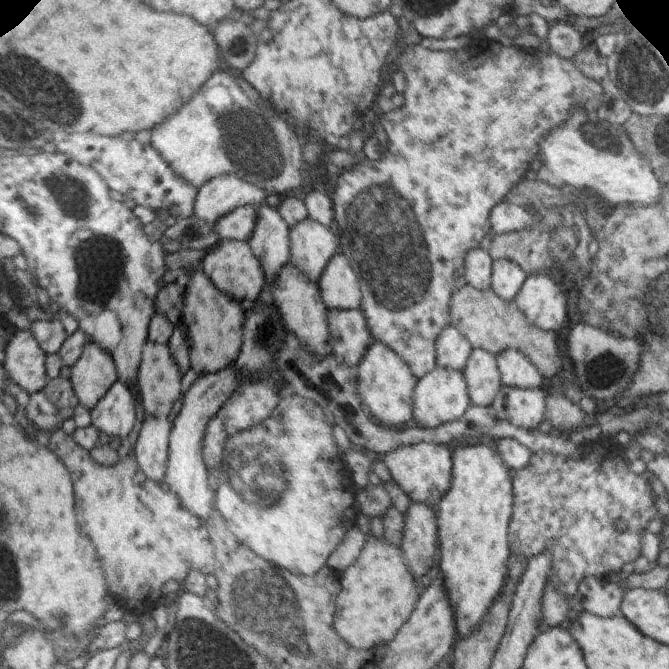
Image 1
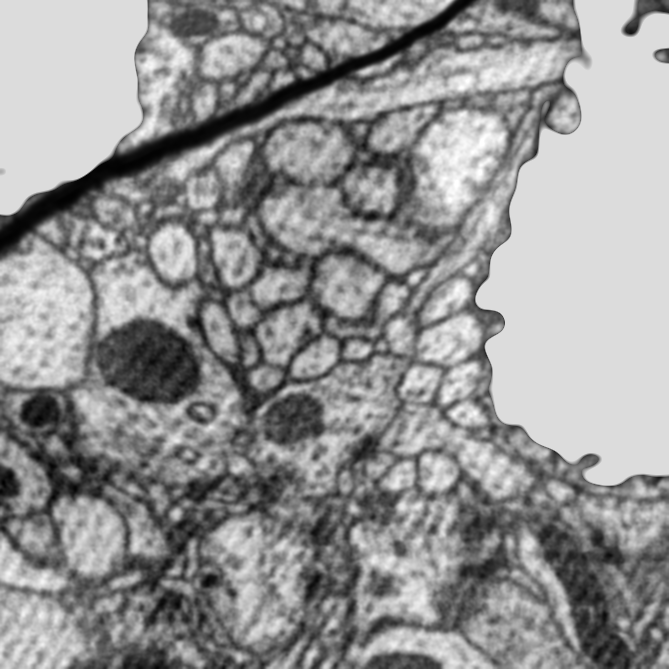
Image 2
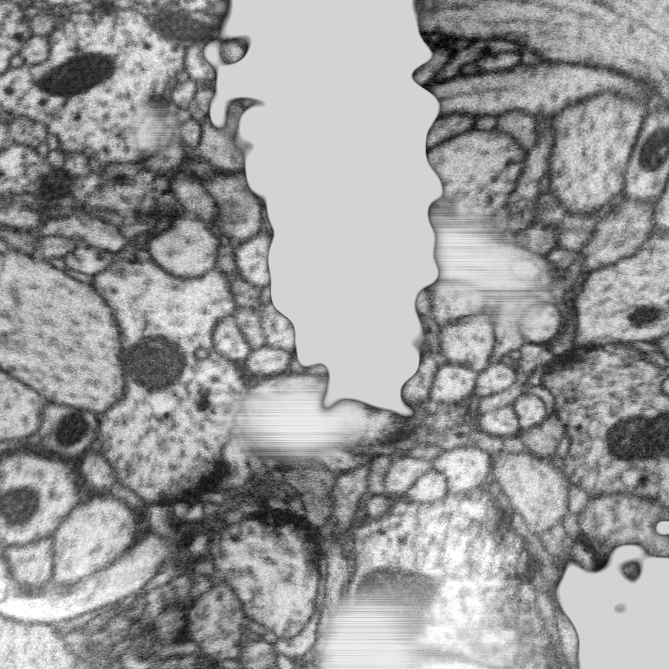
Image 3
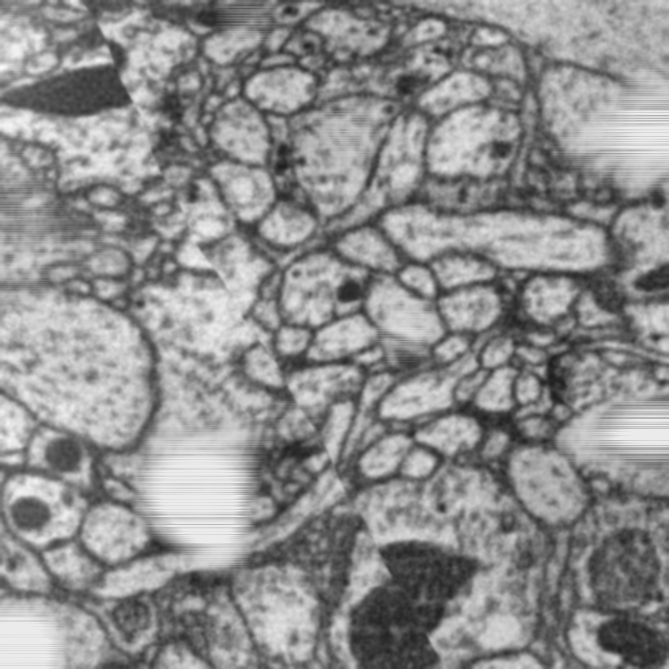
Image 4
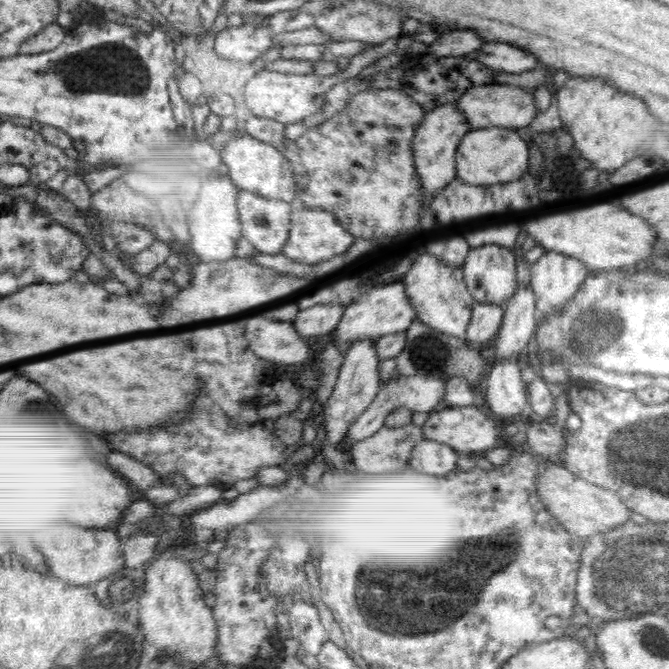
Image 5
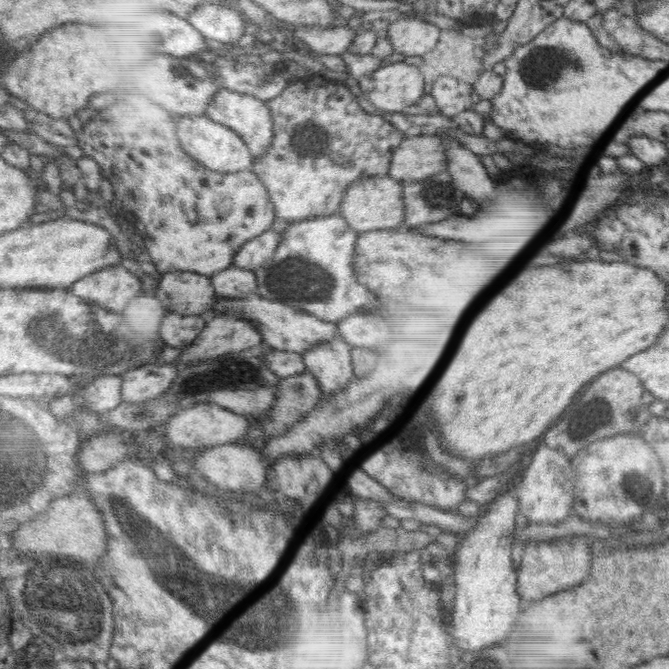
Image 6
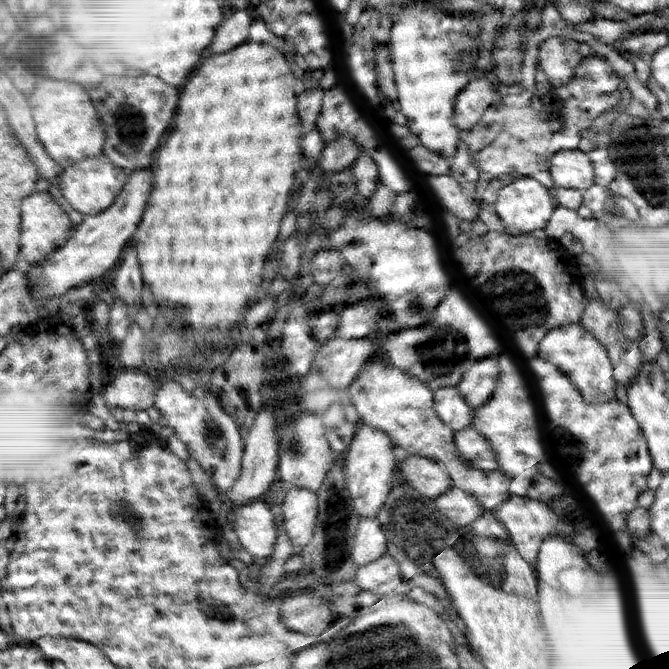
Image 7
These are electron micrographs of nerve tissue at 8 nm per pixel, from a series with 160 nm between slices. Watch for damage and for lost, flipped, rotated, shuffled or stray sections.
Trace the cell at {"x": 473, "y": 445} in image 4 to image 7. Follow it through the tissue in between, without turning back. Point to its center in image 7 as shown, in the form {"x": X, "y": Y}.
{"x": 300, "y": 507}

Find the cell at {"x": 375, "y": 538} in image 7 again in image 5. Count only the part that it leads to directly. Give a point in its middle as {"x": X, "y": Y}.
{"x": 506, "y": 392}

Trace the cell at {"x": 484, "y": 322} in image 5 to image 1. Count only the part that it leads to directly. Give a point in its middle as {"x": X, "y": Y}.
{"x": 453, "y": 349}

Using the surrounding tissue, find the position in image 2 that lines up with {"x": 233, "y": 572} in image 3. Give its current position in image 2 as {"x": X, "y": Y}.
{"x": 219, "y": 578}

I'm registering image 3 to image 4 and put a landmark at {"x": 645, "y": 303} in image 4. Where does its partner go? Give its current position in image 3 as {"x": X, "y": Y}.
{"x": 640, "y": 329}

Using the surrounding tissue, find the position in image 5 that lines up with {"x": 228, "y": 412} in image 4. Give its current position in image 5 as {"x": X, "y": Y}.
{"x": 224, "y": 376}

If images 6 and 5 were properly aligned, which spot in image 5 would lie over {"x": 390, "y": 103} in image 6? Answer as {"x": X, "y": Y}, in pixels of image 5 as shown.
{"x": 291, "y": 108}

